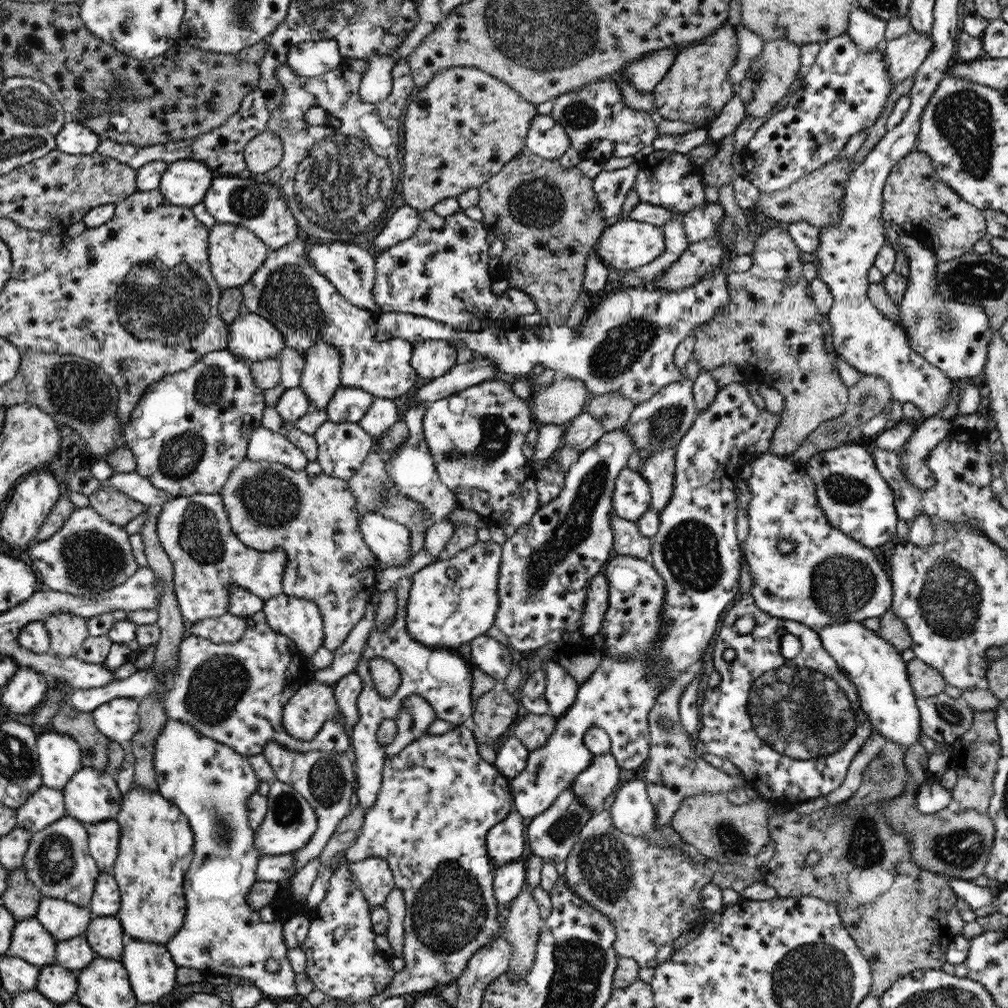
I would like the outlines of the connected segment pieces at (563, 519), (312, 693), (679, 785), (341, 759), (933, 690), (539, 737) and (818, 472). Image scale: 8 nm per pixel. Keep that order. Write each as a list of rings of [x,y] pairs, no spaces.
[[[623,428],[605,433],[600,438],[600,441],[596,442],[595,446],[580,454],[580,458],[578,458],[576,464],[570,466],[570,470],[565,474],[565,486],[562,488],[560,495],[554,498],[554,501],[541,506],[534,513],[533,518],[530,518],[530,522],[526,526],[520,526],[517,532],[511,538],[506,539],[506,542],[501,545],[501,574],[498,576],[498,597],[500,597],[500,604],[498,604],[498,612],[496,612],[493,625],[508,636],[508,647],[521,653],[537,650],[538,648],[542,648],[542,646],[546,646],[546,644],[557,644],[557,657],[564,654],[568,654],[568,656],[572,656],[572,654],[584,654],[588,638],[588,636],[580,631],[582,614],[584,614],[584,604],[586,604],[586,598],[588,598],[591,580],[604,570],[612,556],[615,555],[613,550],[613,532],[610,526],[611,503],[613,493],[615,492],[617,476],[627,466],[627,461],[632,453],[633,442]]]
[[[313,679],[302,686],[283,708],[281,724],[286,732],[296,740],[312,740],[334,716],[338,715],[337,701],[333,686]]]
[[[692,669],[683,671],[676,677],[676,681],[662,691],[657,699],[653,710],[648,714],[648,727],[650,727],[650,750],[648,763],[645,766],[644,774],[640,775],[646,785],[648,798],[654,805],[656,821],[669,823],[674,816],[674,812],[680,808],[680,800],[686,796],[702,794],[702,792],[728,792],[734,787],[744,788],[746,782],[742,776],[730,776],[718,770],[718,768],[706,763],[699,757],[694,747],[694,742],[688,738],[682,722],[680,722],[679,705],[684,686],[694,680]]]
[[[274,740],[270,741],[263,750],[263,754],[268,764],[274,770],[276,779],[285,783],[290,783],[296,790],[310,803],[318,816],[318,830],[310,841],[301,849],[293,852],[294,868],[296,873],[306,866],[314,858],[320,856],[330,836],[334,834],[336,826],[348,814],[352,794],[354,794],[354,772],[352,772],[352,754],[342,752],[294,752],[288,750],[286,746],[280,746]]]
[[[914,657],[908,661],[907,671],[910,686],[916,698],[936,696],[944,691],[944,687],[947,685],[940,672],[934,670],[932,666],[928,666],[926,662],[922,662],[920,658]]]
[[[528,713],[513,730],[513,735],[528,748],[529,752],[542,748],[548,738],[554,734],[556,718],[553,715],[536,715]]]
[[[847,441],[839,448],[812,456],[806,468],[816,484],[819,506],[836,529],[871,549],[894,540],[898,522],[894,494],[876,468],[870,450]]]

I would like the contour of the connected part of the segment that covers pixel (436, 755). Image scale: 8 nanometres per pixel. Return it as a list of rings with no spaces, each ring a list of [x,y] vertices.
[[[462,724],[441,735],[421,736],[398,754],[386,756],[376,801],[365,812],[356,843],[346,849],[349,863],[368,857],[386,860],[392,869],[395,886],[404,893],[403,959],[406,965],[382,993],[374,995],[373,1003],[394,996],[414,996],[453,984],[466,969],[472,955],[493,942],[502,928],[493,886],[497,867],[491,862],[485,838],[488,830],[514,809],[513,794],[510,780],[494,764],[484,761],[476,746],[472,728],[469,724]]]

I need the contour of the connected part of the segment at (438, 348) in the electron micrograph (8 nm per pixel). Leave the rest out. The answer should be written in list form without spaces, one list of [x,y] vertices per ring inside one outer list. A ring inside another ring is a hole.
[[[427,339],[413,345],[410,365],[417,376],[435,379],[457,364],[456,346],[448,340]]]

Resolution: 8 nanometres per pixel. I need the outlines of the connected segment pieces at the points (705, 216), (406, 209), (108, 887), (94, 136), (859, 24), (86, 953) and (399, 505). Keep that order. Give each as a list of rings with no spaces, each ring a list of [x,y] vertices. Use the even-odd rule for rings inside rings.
[[[706,201],[688,211],[682,220],[688,243],[692,246],[706,238],[714,237],[714,232],[726,218],[724,208],[718,201]]]
[[[404,205],[397,209],[389,219],[385,219],[386,226],[372,242],[372,246],[378,250],[376,255],[414,235],[420,227],[420,221],[422,217],[415,208]]]
[[[102,871],[98,877],[89,910],[95,917],[115,916],[121,911],[121,890],[112,872]]]
[[[65,122],[57,135],[57,149],[66,154],[92,154],[101,144],[100,136],[90,127],[78,122]]]
[[[855,8],[850,14],[846,32],[858,45],[858,49],[868,51],[868,49],[876,49],[884,42],[886,25],[886,21],[872,15],[868,10]]]
[[[84,935],[58,941],[56,952],[56,964],[69,968],[72,972],[86,969],[96,958],[96,952],[89,946]]]
[[[370,453],[361,469],[353,474],[353,477],[349,478],[347,482],[349,487],[352,488],[354,499],[357,500],[361,509],[385,516],[410,529],[411,551],[409,551],[408,558],[414,557],[419,550],[424,548],[424,523],[426,523],[430,514],[422,514],[422,507],[418,505],[418,502],[406,499],[398,493],[395,484],[390,481],[390,476],[386,473],[384,462],[380,459],[380,456]]]

